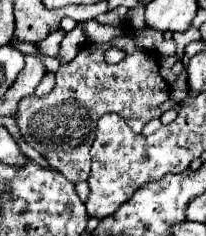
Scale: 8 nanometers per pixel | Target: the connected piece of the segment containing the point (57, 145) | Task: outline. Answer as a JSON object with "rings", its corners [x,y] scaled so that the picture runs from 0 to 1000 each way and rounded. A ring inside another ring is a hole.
{"rings":[[[602,114],[602,140],[553,157],[534,182],[398,191],[340,267],[291,275],[272,301],[272,360],[233,403],[146,403],[87,445],[78,521],[126,606],[155,614],[252,716],[282,716],[350,775],[427,758],[437,623],[476,504],[505,479],[573,479],[650,564],[680,564],[728,504],[777,496],[757,453],[825,419],[825,360],[777,326],[767,233],[660,199],[650,165],[650,123]],[[534,199],[592,208],[612,225],[602,258],[524,275],[505,258],[505,216]]]}

